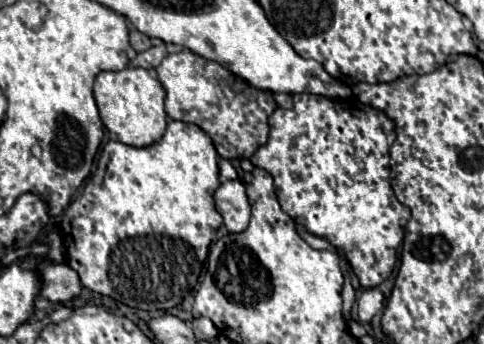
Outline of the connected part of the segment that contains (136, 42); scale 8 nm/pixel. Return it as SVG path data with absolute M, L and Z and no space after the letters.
M131 30L131 46L137 50L137 52L145 52L149 50L153 44L151 44L151 38L139 30Z

